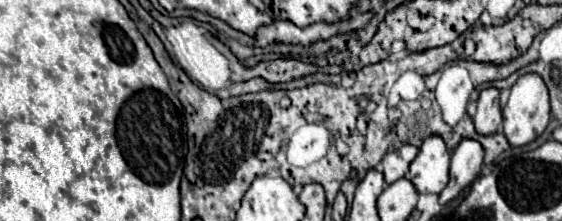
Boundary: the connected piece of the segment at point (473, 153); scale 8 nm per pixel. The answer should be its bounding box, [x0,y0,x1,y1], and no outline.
[440,139,484,205]

